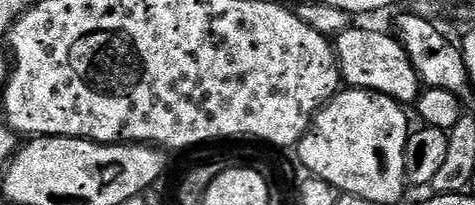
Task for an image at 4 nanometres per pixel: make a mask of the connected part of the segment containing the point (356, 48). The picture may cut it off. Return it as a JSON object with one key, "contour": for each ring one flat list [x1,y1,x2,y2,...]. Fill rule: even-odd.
{"contour":[[352,26,334,37,335,56,339,59,339,74,347,88,366,88,368,92,380,92,389,98,398,100,404,106,414,105,421,95,421,85,417,70,413,70,413,62,409,62,409,54,405,54,403,45,394,35,386,36,383,32,366,32,363,28]]}

